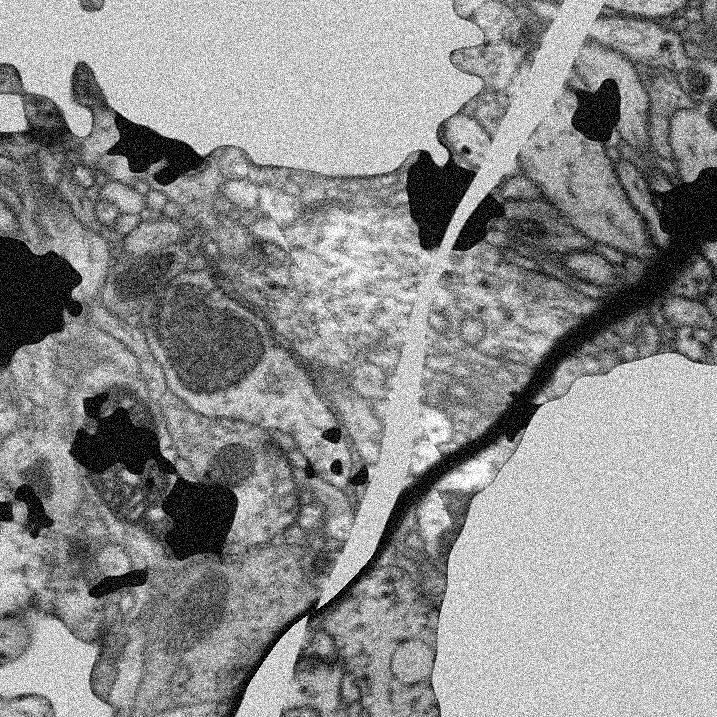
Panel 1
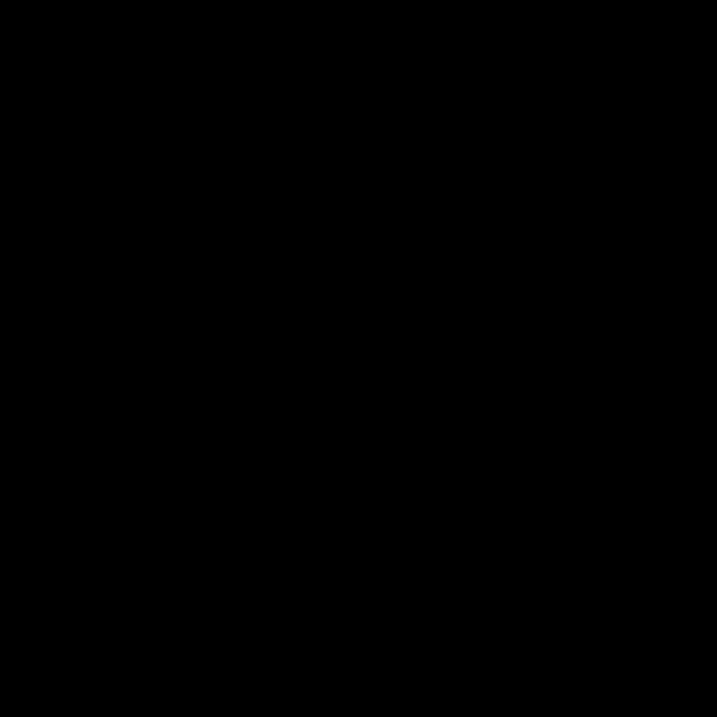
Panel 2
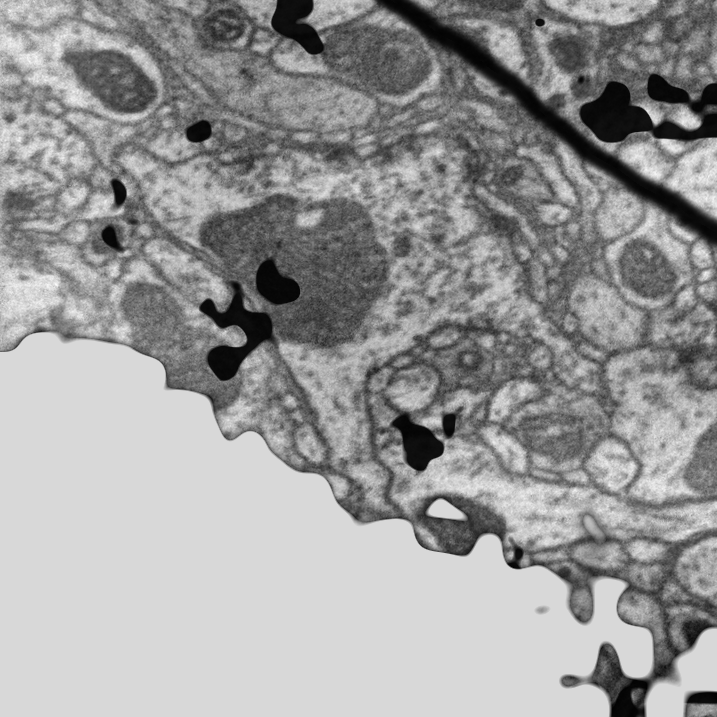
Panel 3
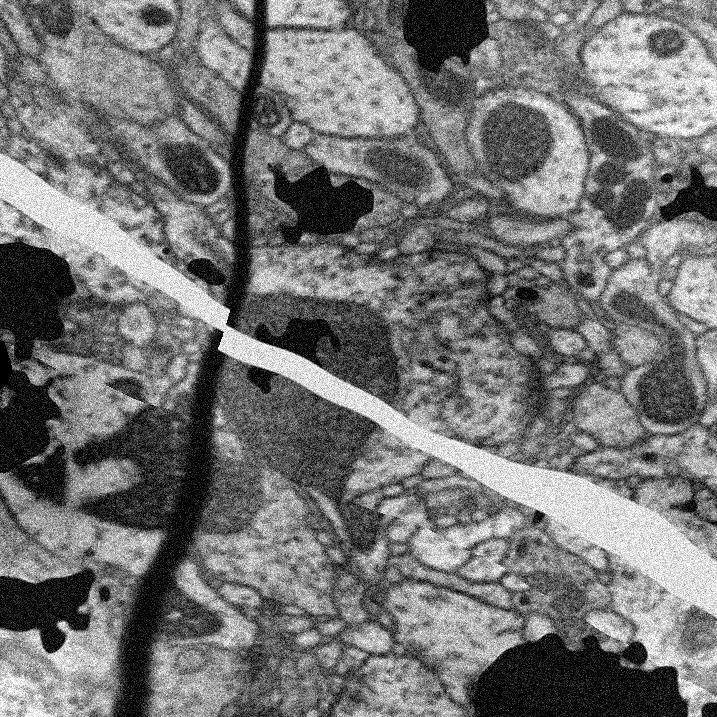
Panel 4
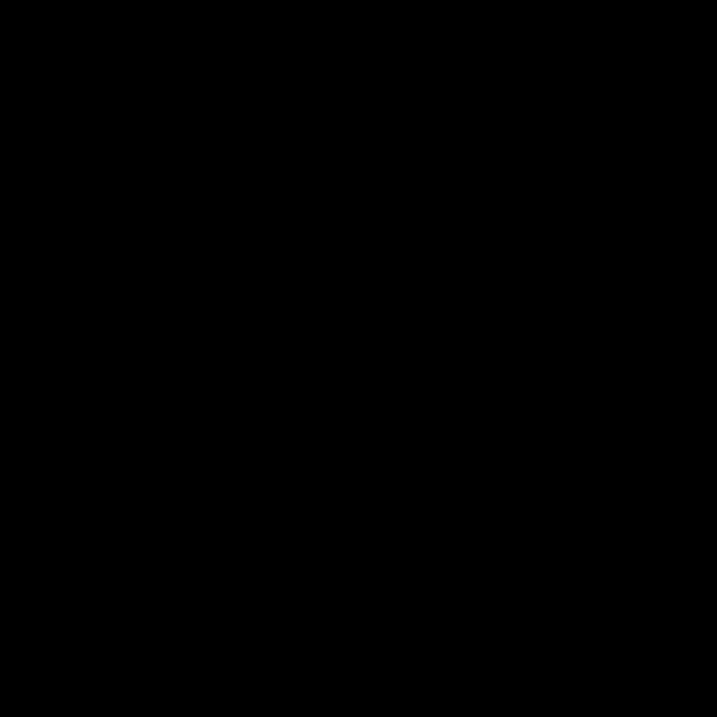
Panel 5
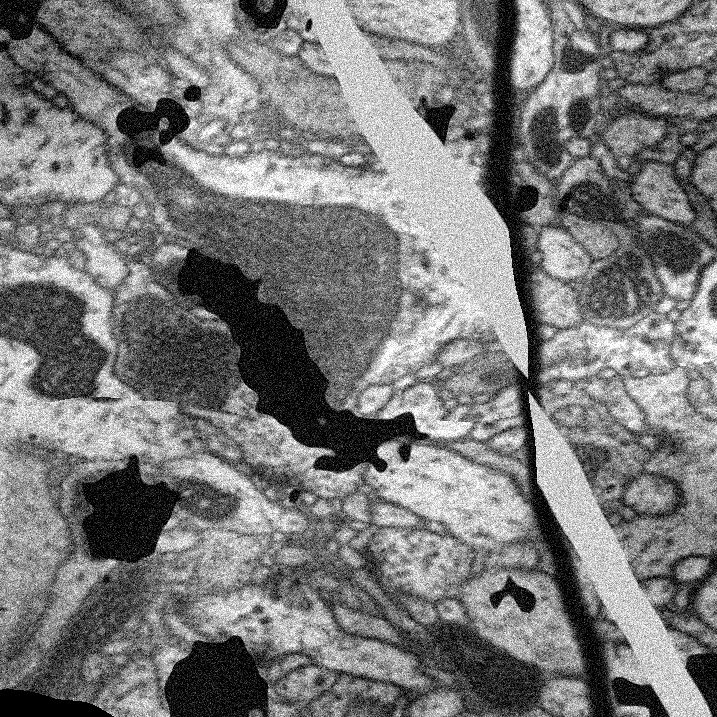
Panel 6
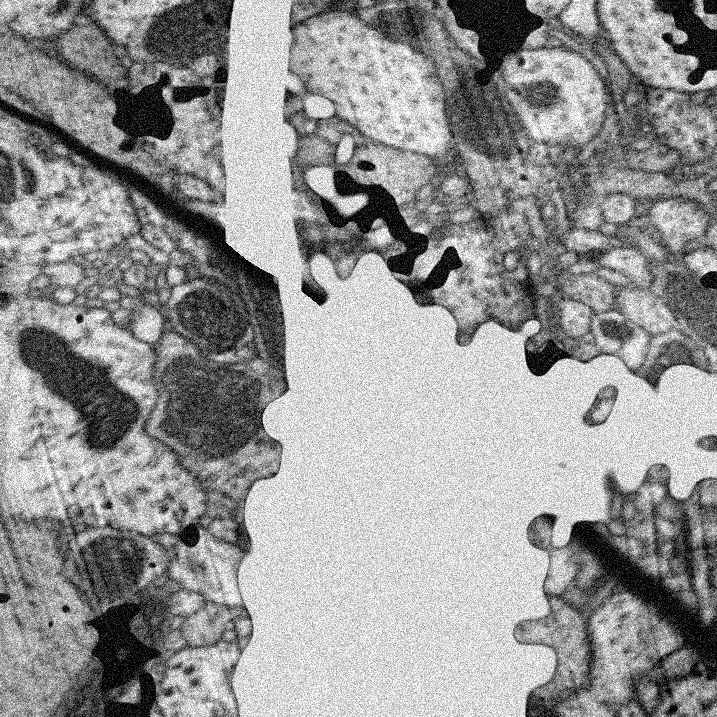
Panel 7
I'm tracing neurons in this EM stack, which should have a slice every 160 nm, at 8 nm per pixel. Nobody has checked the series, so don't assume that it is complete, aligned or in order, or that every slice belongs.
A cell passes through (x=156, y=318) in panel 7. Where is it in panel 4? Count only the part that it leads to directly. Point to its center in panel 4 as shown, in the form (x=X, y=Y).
(x=137, y=323)

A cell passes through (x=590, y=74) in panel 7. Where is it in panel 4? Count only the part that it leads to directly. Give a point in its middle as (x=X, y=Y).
(x=531, y=147)

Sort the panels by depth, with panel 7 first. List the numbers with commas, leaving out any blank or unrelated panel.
7, 6, 4, 3, 1

